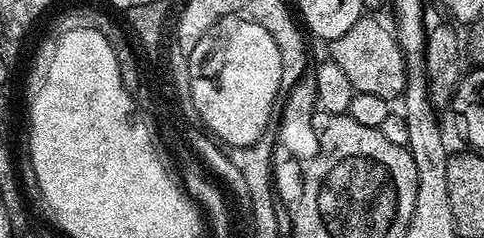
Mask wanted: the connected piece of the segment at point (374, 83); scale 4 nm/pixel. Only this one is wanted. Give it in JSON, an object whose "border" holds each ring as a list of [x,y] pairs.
{"border":[[[361,16],[358,23],[354,23],[354,27],[350,27],[350,31],[346,31],[346,35],[342,35],[338,39],[330,42],[330,59],[334,63],[338,63],[338,67],[342,67],[342,72],[346,74],[346,79],[350,79],[350,83],[356,88],[358,93],[366,95],[378,95],[382,99],[386,99],[392,103],[403,94],[406,83],[408,82],[408,62],[400,44],[396,41],[396,34],[391,28],[388,29],[380,21],[375,21],[375,16]]]}

